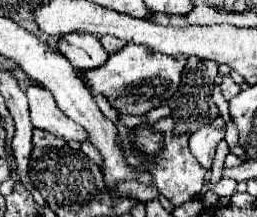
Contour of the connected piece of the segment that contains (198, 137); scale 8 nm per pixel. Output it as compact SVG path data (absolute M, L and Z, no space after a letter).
M203 126L197 132L191 134L189 138L189 150L191 154L197 158L197 162L203 168L211 168L213 164L213 156L215 156L215 148L217 142L225 136L223 128L215 128L215 126Z

